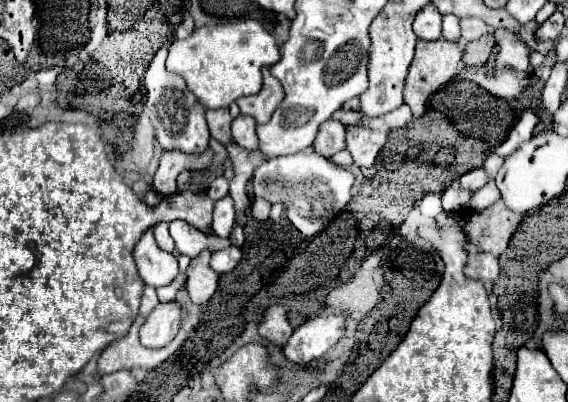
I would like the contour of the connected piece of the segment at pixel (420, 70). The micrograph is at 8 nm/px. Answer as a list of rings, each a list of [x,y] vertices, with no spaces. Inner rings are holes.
[[[444,38],[434,40],[434,42],[418,40],[416,54],[414,54],[414,60],[406,78],[406,88],[404,88],[404,102],[412,108],[414,118],[420,118],[426,112],[426,98],[458,74],[462,56],[464,56],[464,48],[458,42],[448,42]]]

